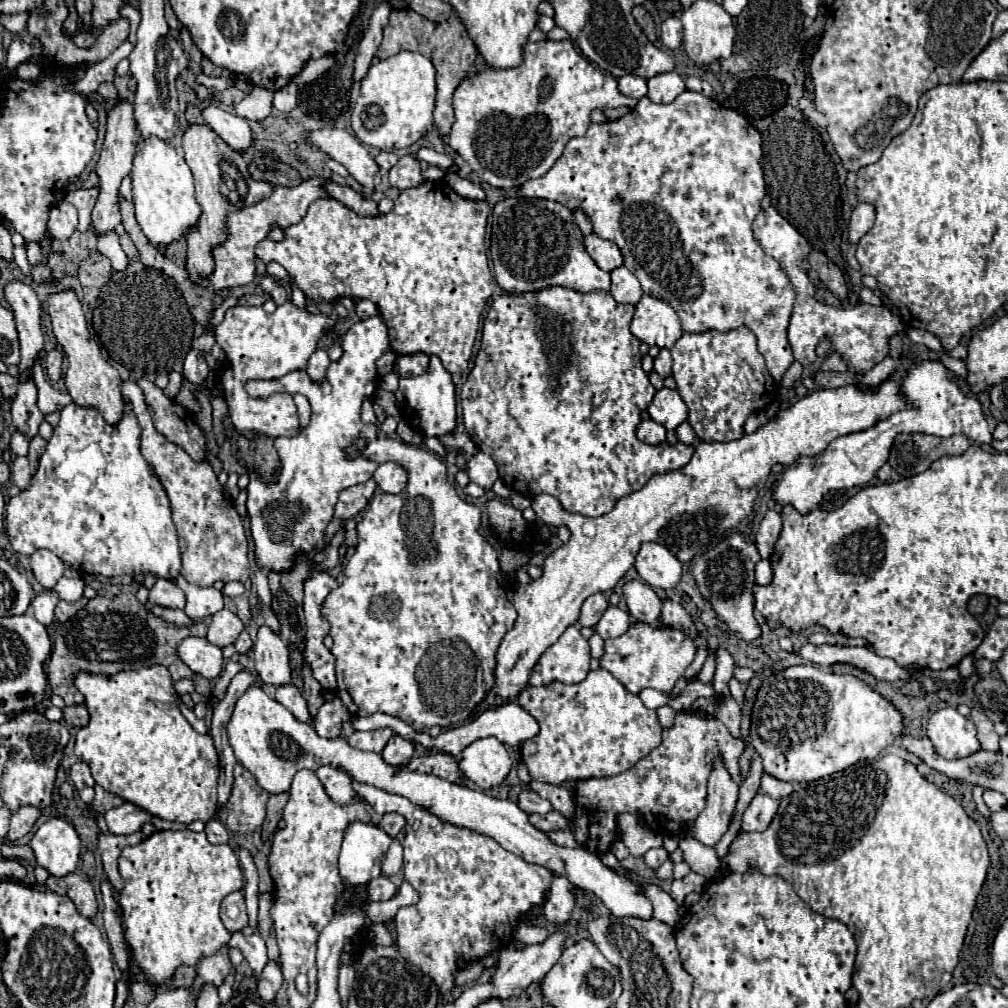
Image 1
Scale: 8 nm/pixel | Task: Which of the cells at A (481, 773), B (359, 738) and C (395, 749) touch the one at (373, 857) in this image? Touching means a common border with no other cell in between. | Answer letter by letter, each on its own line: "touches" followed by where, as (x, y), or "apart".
A: apart
B: apart
C: apart

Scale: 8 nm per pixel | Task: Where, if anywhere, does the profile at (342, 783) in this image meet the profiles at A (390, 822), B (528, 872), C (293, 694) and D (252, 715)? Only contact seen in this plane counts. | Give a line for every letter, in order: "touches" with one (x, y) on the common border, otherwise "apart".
A: apart
B: touches (354, 789)
C: apart
D: touches (337, 768)

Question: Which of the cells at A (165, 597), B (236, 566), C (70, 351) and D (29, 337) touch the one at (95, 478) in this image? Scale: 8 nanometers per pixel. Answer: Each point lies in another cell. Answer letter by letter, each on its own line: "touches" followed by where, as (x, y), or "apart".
A: touches (166, 579)
B: touches (160, 483)
C: touches (100, 413)
D: apart

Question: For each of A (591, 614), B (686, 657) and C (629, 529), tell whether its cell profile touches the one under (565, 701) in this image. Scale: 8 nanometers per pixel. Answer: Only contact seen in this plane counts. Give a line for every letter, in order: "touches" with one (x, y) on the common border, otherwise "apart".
A: apart
B: touches (618, 681)
C: touches (520, 692)

